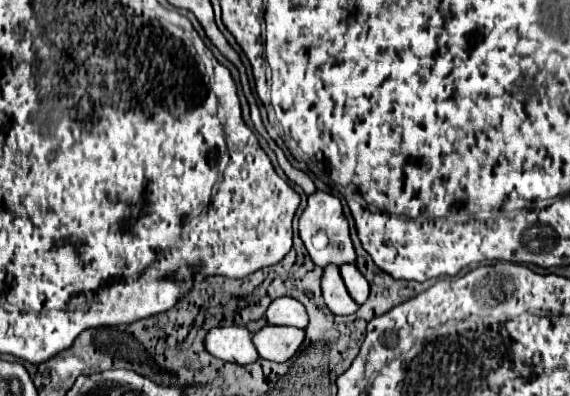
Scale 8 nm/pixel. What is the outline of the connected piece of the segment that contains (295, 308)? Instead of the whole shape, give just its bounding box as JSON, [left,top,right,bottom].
[266,296,308,328]

